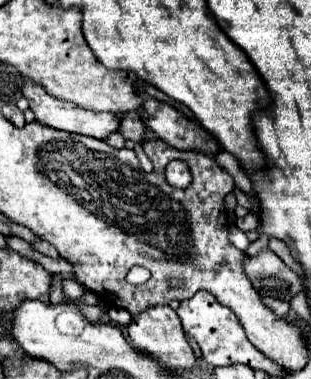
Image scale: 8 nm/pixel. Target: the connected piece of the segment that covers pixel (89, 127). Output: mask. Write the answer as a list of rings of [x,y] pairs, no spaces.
[[[31,80],[23,82],[23,96],[29,100],[29,108],[33,110],[35,120],[39,124],[55,128],[55,130],[65,130],[65,132],[71,132],[71,134],[85,134],[85,136],[91,136],[91,138],[97,138],[97,140],[107,140],[109,134],[119,130],[119,124],[123,120],[123,114],[91,112],[91,110],[79,108],[75,104],[67,104],[67,102],[63,102],[59,98],[53,98],[43,90],[43,86],[39,86],[39,84],[31,82]]]

